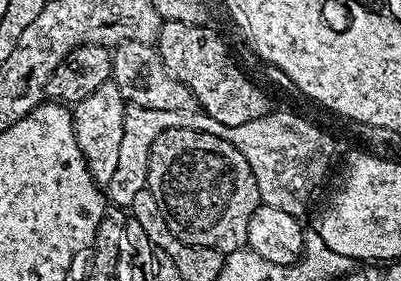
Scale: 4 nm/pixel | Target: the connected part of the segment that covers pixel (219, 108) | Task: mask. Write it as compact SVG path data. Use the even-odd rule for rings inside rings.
M164 22L159 30L157 53L165 68L181 84L193 92L198 109L212 123L220 122L226 126L249 124L269 112L267 94L255 82L247 79L247 74L231 59L223 38L210 25L194 26Z

